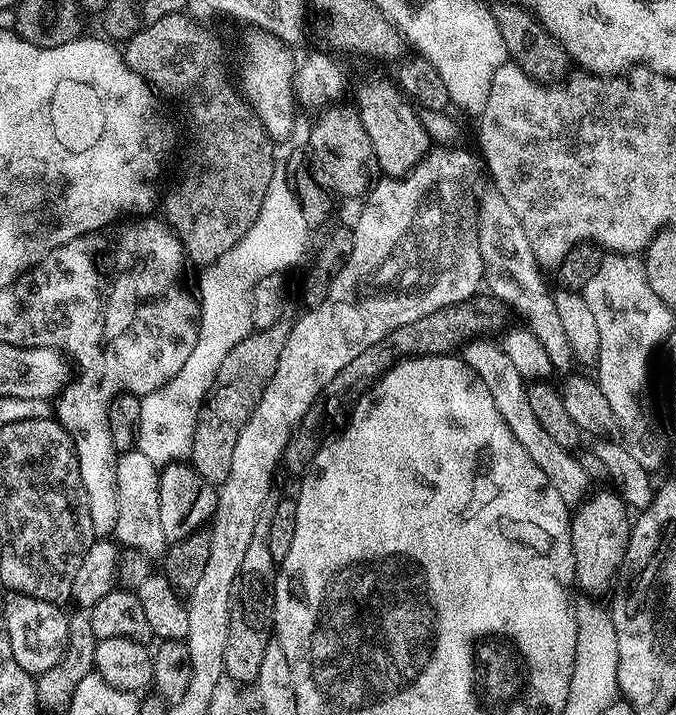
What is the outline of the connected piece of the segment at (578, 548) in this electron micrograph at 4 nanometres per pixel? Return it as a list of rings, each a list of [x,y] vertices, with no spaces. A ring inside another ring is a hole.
[[[616,490],[610,492],[593,491],[591,496],[575,509],[572,521],[572,549],[576,567],[576,584],[581,593],[592,598],[600,598],[604,591],[613,587],[620,571],[620,563],[628,549],[628,539],[632,536],[633,521],[628,520],[630,509]]]

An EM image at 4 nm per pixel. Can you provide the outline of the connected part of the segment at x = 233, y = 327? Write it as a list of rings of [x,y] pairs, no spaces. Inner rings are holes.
[[[273,171],[266,198],[262,198],[262,210],[258,218],[246,230],[246,234],[230,250],[203,269],[198,291],[198,327],[194,350],[174,378],[145,391],[140,402],[140,425],[136,431],[136,448],[150,462],[167,466],[184,462],[192,455],[194,426],[198,426],[200,407],[216,385],[218,369],[226,354],[242,338],[254,330],[252,322],[252,295],[256,283],[267,276],[283,273],[292,268],[304,256],[308,248],[310,229],[302,218],[302,206],[298,206],[296,190],[287,173]]]

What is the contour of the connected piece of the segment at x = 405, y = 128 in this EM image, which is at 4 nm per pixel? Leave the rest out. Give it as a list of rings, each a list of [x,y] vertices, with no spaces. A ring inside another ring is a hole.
[[[364,84],[356,96],[354,107],[360,114],[362,126],[366,126],[366,134],[370,134],[375,167],[379,171],[381,168],[385,177],[405,176],[423,156],[428,155],[430,137],[425,121],[399,87],[392,84]]]

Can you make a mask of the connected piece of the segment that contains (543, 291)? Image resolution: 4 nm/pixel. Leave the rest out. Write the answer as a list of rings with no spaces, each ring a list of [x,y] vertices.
[[[495,187],[488,189],[474,204],[476,213],[476,229],[478,230],[478,250],[484,263],[484,279],[487,291],[502,301],[509,309],[514,308],[528,323],[527,329],[546,350],[553,369],[568,368],[574,364],[572,347],[566,338],[566,330],[562,330],[562,322],[558,319],[556,297],[544,281],[545,273],[537,264],[530,250],[530,242],[526,239],[526,230],[522,230],[522,222],[518,222],[514,210],[502,198]]]

